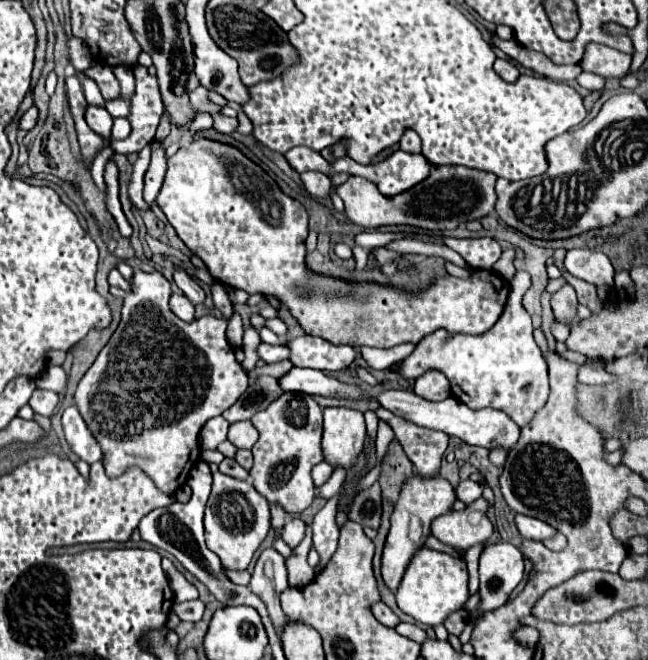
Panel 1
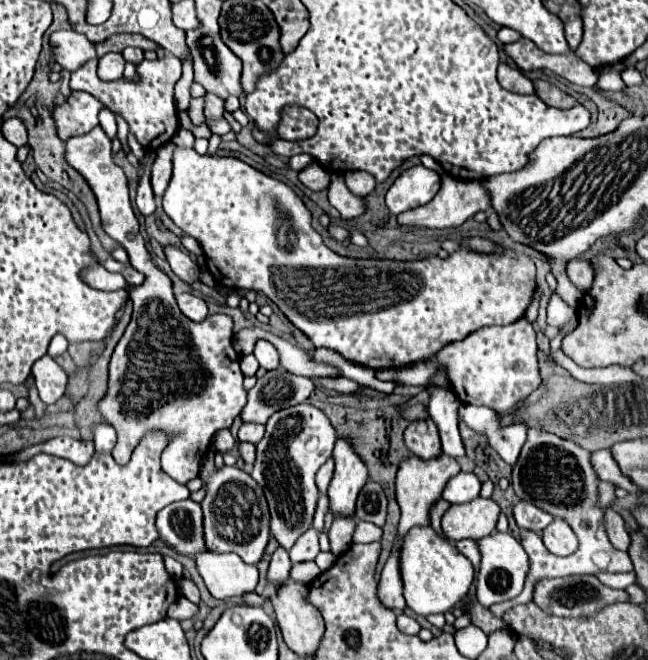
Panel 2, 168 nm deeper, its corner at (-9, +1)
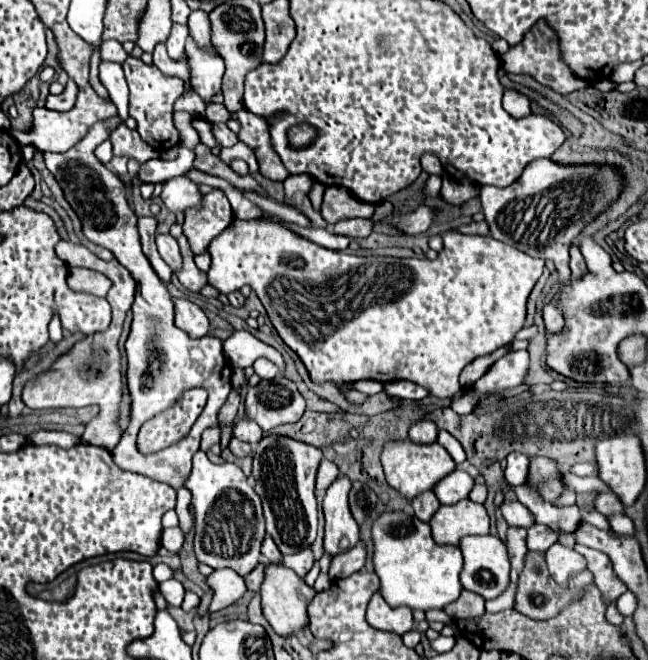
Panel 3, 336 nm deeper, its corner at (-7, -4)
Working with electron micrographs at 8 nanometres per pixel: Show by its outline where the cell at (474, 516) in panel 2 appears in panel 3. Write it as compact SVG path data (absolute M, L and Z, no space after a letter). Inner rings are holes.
M464 499L450 507L440 507L430 519L432 537L440 545L458 545L466 535L488 535L490 517L484 505Z

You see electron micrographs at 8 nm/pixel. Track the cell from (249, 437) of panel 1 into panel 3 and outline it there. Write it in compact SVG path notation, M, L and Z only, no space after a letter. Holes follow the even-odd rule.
M242 419L234 425L234 437L240 441L246 441L250 445L256 445L262 439L262 429L254 421Z

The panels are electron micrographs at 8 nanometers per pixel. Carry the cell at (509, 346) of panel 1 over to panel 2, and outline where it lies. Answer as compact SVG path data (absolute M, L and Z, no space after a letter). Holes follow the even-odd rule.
M520 318L510 326L482 328L464 338L462 342L452 342L428 364L424 362L418 366L404 366L400 370L376 370L376 378L398 380L412 386L426 386L436 372L436 364L442 364L448 370L452 390L462 404L486 406L496 412L506 412L514 408L520 400L530 396L542 380L538 372L536 330L530 322L526 322L526 318Z

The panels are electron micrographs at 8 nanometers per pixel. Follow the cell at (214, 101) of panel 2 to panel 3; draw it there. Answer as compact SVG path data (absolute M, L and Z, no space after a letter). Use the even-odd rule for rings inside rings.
M190 37L186 41L186 53L188 53L188 61L190 61L190 85L202 97L202 101L208 105L212 101L212 97L216 93L220 93L224 63L220 57L214 57L214 55L198 49Z

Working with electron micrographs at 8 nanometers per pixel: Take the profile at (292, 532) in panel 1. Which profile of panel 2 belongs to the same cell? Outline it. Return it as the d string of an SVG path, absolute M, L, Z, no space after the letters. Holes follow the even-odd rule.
M308 530L306 534L302 534L296 544L290 548L290 562L292 564L298 564L298 562L310 562L316 558L316 554L320 552L320 546L318 546L318 532L316 530Z

